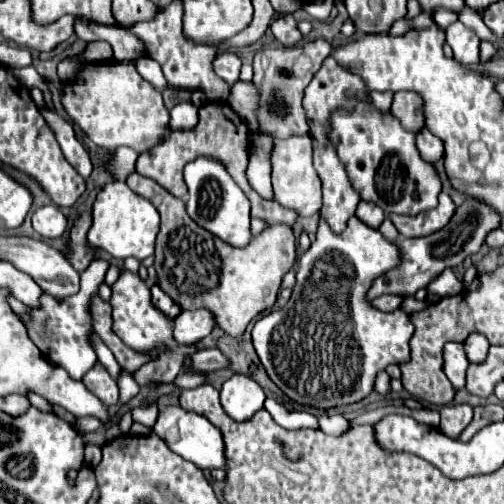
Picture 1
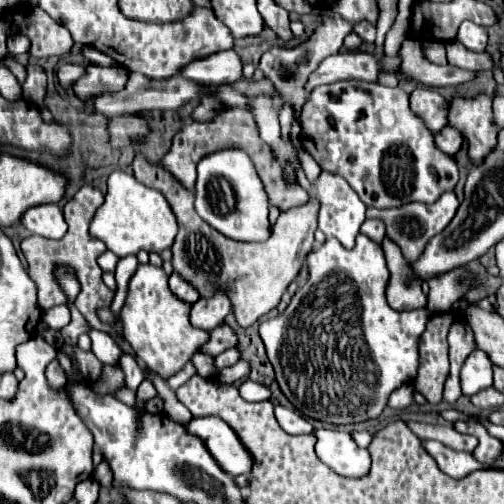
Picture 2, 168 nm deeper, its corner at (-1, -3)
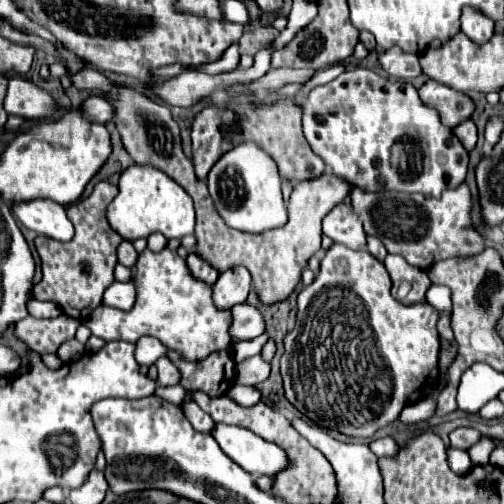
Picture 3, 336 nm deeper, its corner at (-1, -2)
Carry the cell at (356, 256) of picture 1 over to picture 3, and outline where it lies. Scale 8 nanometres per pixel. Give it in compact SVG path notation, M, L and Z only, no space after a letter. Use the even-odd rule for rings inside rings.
M333 245L323 261L321 261L321 271L315 277L315 281L309 287L303 287L303 291L299 293L297 299L297 325L291 333L285 335L283 339L283 357L281 357L281 375L283 375L283 385L285 385L285 397L287 401L297 407L303 415L307 415L311 421L315 421L317 425L323 427L323 413L325 413L325 425L331 425L327 429L335 429L347 437L359 437L359 439L369 439L375 435L375 431L387 427L389 423L393 423L401 409L405 405L413 405L425 397L429 397L437 387L439 387L439 331L437 330L437 321L439 319L438 311L428 303L419 303L414 305L403 305L399 301L395 301L391 297L391 279L389 273L385 269L385 265L377 259L373 259L373 255L369 255L367 251L353 251L341 245Z

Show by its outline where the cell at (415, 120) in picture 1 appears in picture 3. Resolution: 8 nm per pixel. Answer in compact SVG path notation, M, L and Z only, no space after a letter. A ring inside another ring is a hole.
M427 81L421 89L419 95L423 99L423 103L427 103L429 107L441 111L441 121L447 127L457 127L459 123L463 123L465 119L471 117L475 105L473 101L459 91L453 91L451 87L439 83L439 81Z

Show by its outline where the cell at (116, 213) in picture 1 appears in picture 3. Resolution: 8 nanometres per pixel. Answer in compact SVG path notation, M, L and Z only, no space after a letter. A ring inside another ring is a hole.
M137 163L121 173L119 195L107 207L107 219L111 227L127 241L149 237L155 231L163 233L167 239L185 237L195 231L195 207L187 191L163 171Z

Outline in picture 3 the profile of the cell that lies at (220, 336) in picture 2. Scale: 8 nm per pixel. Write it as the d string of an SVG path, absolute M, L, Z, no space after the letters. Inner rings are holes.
M239 303L233 307L233 325L231 337L237 339L253 339L265 333L265 319L261 311L249 303Z

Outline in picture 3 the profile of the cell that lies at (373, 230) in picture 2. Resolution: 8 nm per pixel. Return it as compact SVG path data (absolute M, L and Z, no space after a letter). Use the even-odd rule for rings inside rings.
M367 237L367 251L377 259L377 261L383 261L387 257L387 251L383 247L383 243L379 239L373 239L373 237Z

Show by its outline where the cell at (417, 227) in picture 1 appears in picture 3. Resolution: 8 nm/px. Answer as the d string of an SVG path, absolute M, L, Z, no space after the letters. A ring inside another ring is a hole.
M467 183L457 189L447 189L439 199L425 197L423 193L401 191L351 191L351 205L363 221L365 233L383 241L385 249L401 255L409 265L423 271L431 269L437 261L451 257L473 257L485 251L485 239L473 223L471 207L473 197Z

